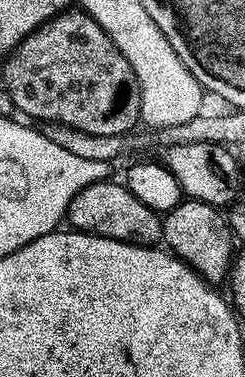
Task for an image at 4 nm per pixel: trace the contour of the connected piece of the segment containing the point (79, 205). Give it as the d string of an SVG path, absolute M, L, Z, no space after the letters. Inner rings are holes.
M114 178L85 186L68 205L65 219L71 229L87 232L93 236L112 238L129 244L144 244L154 246L162 239L162 216L153 212L136 194L132 194L125 183L118 184Z

